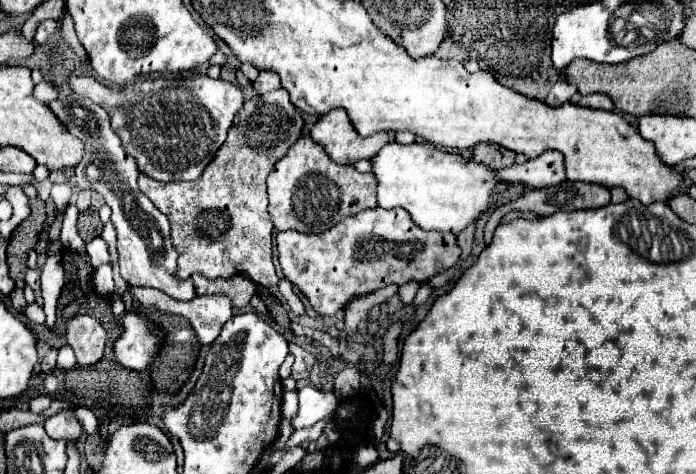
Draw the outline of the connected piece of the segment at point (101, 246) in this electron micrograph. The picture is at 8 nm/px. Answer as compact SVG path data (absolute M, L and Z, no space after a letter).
M100 237L94 239L92 243L88 243L86 245L86 251L88 251L94 267L96 265L102 265L102 263L108 263L108 249L106 249L106 243Z

